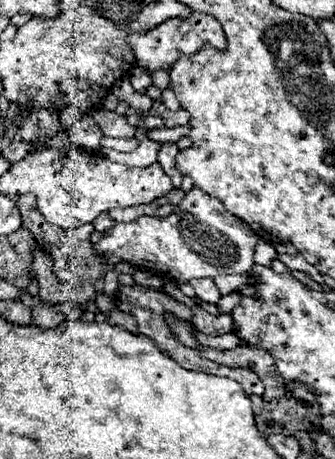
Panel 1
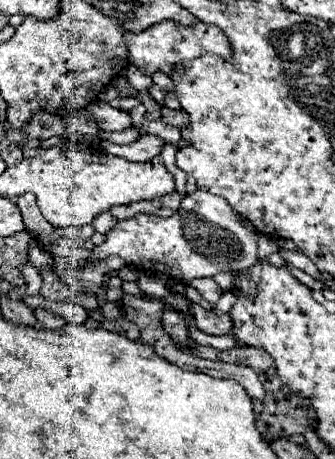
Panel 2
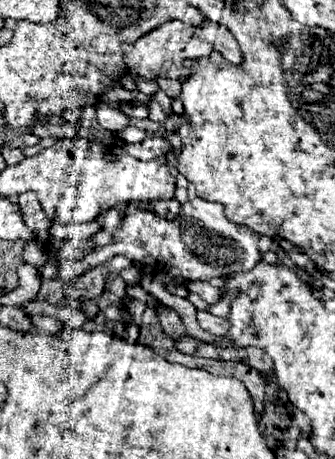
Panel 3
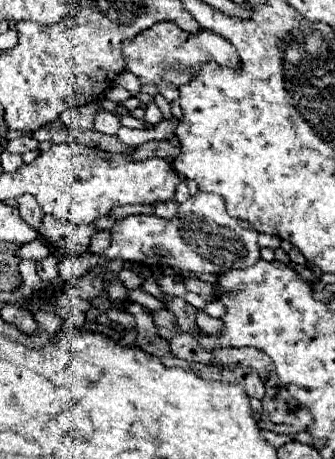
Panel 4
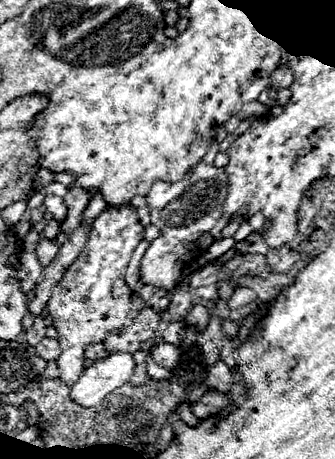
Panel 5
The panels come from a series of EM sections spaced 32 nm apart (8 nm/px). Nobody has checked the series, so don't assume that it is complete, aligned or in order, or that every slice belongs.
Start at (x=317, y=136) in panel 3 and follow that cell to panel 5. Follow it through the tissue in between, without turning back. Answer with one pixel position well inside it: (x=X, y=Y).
(x=113, y=127)

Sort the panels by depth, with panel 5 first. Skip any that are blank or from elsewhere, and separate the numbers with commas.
5, 4, 3, 2, 1

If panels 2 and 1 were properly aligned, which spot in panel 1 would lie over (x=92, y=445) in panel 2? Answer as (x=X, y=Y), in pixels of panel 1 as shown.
(x=91, y=444)

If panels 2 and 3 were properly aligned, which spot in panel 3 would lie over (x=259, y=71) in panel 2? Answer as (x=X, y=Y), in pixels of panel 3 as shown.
(x=262, y=74)

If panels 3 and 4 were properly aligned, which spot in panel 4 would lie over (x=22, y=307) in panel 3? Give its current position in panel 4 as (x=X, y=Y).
(x=25, y=303)

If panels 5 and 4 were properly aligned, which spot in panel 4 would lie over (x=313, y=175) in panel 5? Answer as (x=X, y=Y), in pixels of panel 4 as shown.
(x=268, y=353)

